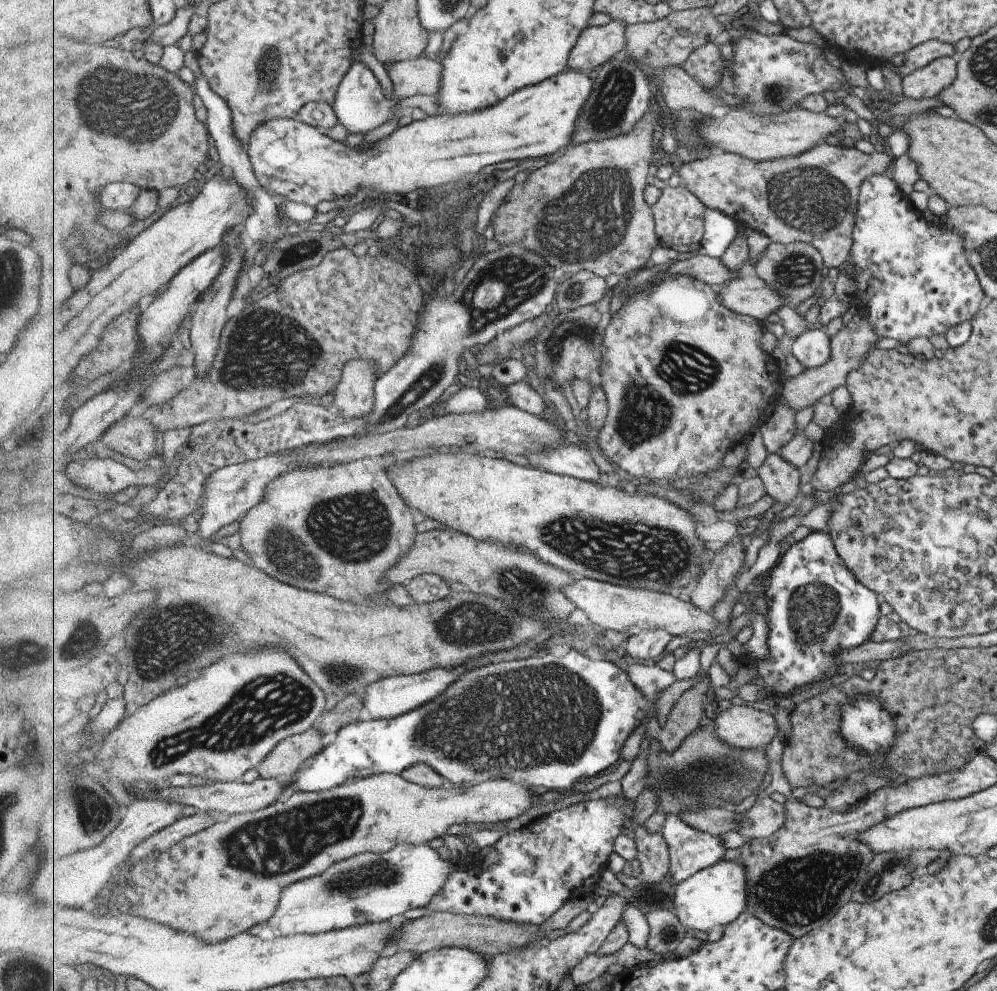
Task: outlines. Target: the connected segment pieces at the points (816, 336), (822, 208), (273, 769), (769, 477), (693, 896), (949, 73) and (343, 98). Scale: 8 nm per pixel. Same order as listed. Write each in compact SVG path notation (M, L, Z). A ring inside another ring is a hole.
M809 328L793 342L792 354L807 370L827 362L830 355L830 340L823 329Z
M824 142L817 143L808 153L770 161L751 160L715 147L704 159L685 158L674 178L675 181L685 184L709 209L733 217L743 223L744 227L753 227L767 233L773 243L811 243L820 252L826 270L835 268L842 262L848 264L855 205L861 184L868 176L883 175L883 171L892 160L891 155L885 151L876 151L868 155L854 149L853 146L831 146Z
M313 726L309 731L295 735L278 744L278 747L263 761L257 771L266 779L287 778L291 780L303 764L317 756L326 747L323 733Z
M770 453L758 472L769 496L776 501L785 505L795 504L801 497L801 474L797 467L787 462L780 453Z
M722 860L712 867L703 869L691 878L676 886L672 910L686 928L697 930L713 930L717 926L727 926L734 923L748 908L748 888L750 872L739 860Z
M939 57L902 78L902 94L917 98L933 98L951 84L956 73L956 57Z
M357 58L352 63L346 78L343 79L333 106L338 114L339 123L345 126L348 134L360 132L365 135L366 132L371 132L373 128L385 124L387 120L391 120L396 113L399 113L398 100L396 91L393 92L390 100L385 98L383 88L379 84L379 80L375 78L375 74L371 72L371 68L363 60Z

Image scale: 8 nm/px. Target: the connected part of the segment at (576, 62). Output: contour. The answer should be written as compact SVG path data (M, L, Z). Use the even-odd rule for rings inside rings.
M610 20L598 27L587 27L571 51L569 68L588 73L623 55L627 44L626 26L621 21Z

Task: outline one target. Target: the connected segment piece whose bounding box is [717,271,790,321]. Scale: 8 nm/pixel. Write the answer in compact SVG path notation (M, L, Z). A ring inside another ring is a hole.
M747 271L730 283L717 287L723 304L735 312L762 321L789 306L790 302L753 271Z

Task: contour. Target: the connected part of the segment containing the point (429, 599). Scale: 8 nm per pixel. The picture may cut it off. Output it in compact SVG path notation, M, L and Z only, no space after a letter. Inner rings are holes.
M436 574L417 575L405 588L417 605L427 605L444 599L452 592L450 584Z

